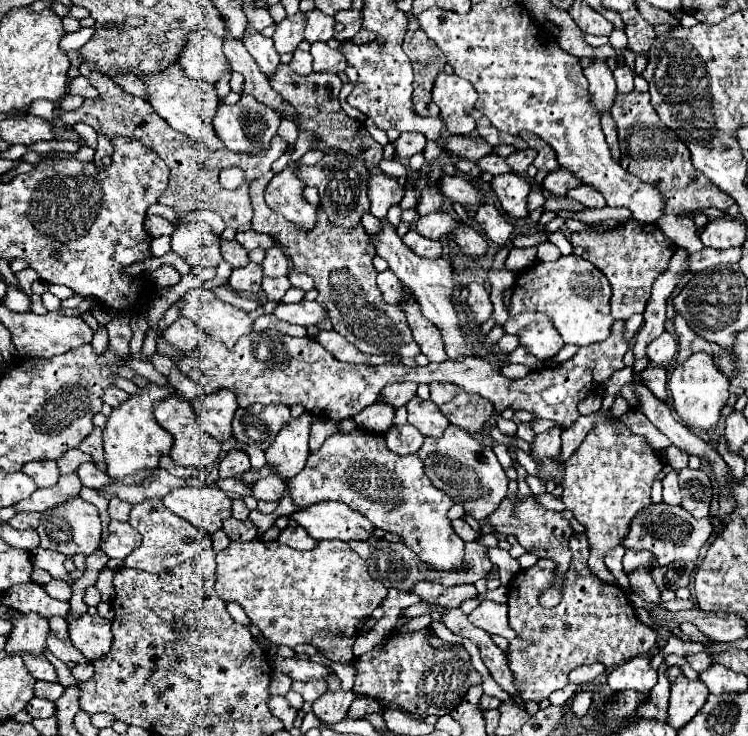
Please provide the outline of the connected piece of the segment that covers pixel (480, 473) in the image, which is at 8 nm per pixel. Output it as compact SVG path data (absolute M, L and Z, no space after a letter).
M448 425L440 439L424 437L424 445L416 455L422 459L428 479L446 491L454 503L460 503L464 511L478 521L488 517L506 497L508 477L492 447L478 443L474 437L468 437L468 433L464 433L464 429L456 429L456 425Z

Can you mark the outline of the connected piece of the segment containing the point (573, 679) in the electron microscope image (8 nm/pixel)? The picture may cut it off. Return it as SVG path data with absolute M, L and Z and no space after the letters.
M592 663L592 665L576 667L576 669L570 673L570 683L576 683L576 685L590 683L592 679L596 679L598 675L602 675L604 671L606 671L606 667L604 667L602 663Z

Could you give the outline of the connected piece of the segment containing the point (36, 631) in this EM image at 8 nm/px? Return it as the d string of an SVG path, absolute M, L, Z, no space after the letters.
M36 613L22 615L20 619L14 619L14 631L8 637L6 653L8 655L44 655L46 649L46 637L48 637L48 621Z

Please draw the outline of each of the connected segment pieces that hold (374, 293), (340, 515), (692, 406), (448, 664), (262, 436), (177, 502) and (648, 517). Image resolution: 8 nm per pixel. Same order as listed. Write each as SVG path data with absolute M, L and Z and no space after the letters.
M272 171L264 173L256 181L250 181L250 197L254 205L252 229L258 233L268 233L278 241L278 245L286 251L292 261L292 269L296 273L306 273L314 279L314 287L318 289L316 301L328 309L334 331L340 333L346 341L356 345L362 353L386 355L394 359L418 357L420 347L408 329L406 315L398 305L388 305L382 299L382 293L376 287L376 269L372 259L376 249L368 245L368 237L362 225L356 229L340 229L328 221L328 215L319 206L316 225L312 229L296 229L292 221L284 221L284 217L276 215L264 201L264 187L272 179Z
M322 501L302 511L294 511L290 519L302 525L314 539L366 539L374 529L362 513L336 501Z
M694 353L686 363L676 365L668 389L674 401L674 409L678 417L692 429L692 431L712 431L718 427L718 421L722 419L722 409L728 401L728 379L718 367L714 365L712 357L706 353Z
M426 629L406 635L386 635L372 651L356 659L358 673L352 691L418 717L440 717L450 713L456 705L460 705L468 687L482 683L482 679L472 667L470 655L464 647L434 649L424 635Z
M282 403L250 405L236 409L232 431L238 441L256 443L262 451L270 447L276 433L290 421L290 409Z
M204 485L174 489L162 501L178 517L210 535L222 529L222 521L232 515L232 499L218 487Z
M652 503L648 509L644 509L644 513L638 513L636 521L630 525L628 537L624 537L620 545L624 549L646 549L656 557L658 565L668 565L672 561L696 561L710 533L712 523L708 517L694 519L686 509L678 505L672 507L666 503Z

